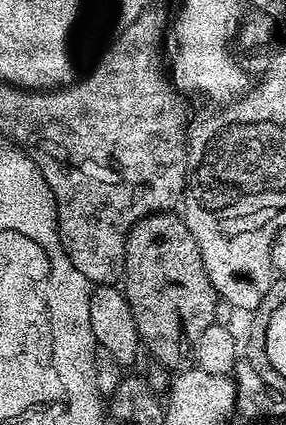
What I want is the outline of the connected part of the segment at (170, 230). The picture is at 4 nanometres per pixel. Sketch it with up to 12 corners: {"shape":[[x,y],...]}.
{"shape":[[180,213],[125,241],[141,345],[184,367],[219,299]]}

